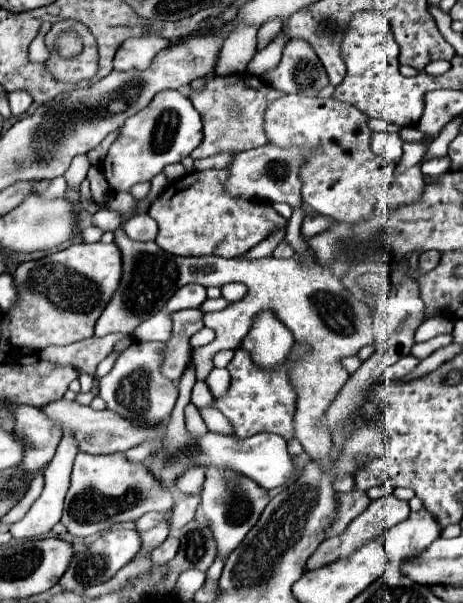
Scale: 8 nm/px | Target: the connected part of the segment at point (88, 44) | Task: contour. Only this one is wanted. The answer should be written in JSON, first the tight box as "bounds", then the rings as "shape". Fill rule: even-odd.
{"bounds":[46,21,98,81],"shape":[[[70,21],[70,25],[74,27],[72,31],[78,33],[82,37],[82,53],[72,57],[72,59],[62,59],[56,51],[50,53],[50,59],[46,61],[46,67],[50,69],[50,73],[60,79],[60,81],[82,81],[82,79],[90,79],[96,69],[98,69],[98,49],[96,49],[96,41],[92,37],[92,33],[86,31],[86,27],[82,23]]]}

